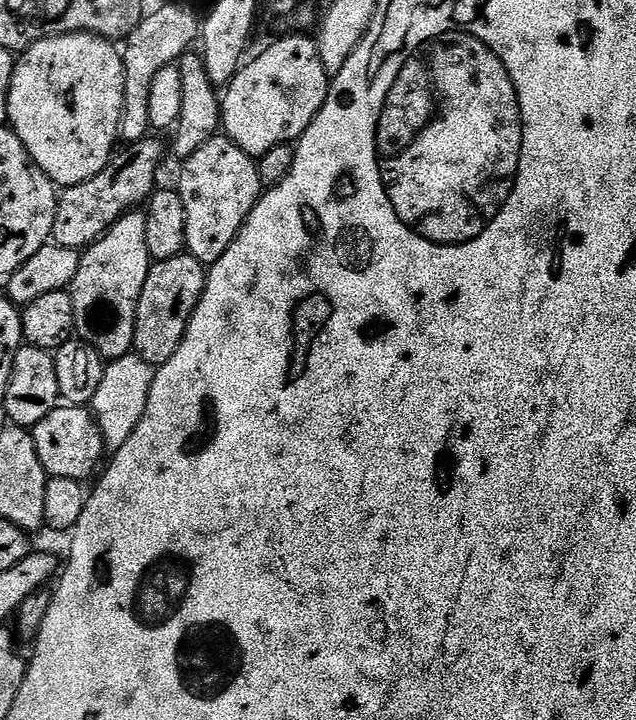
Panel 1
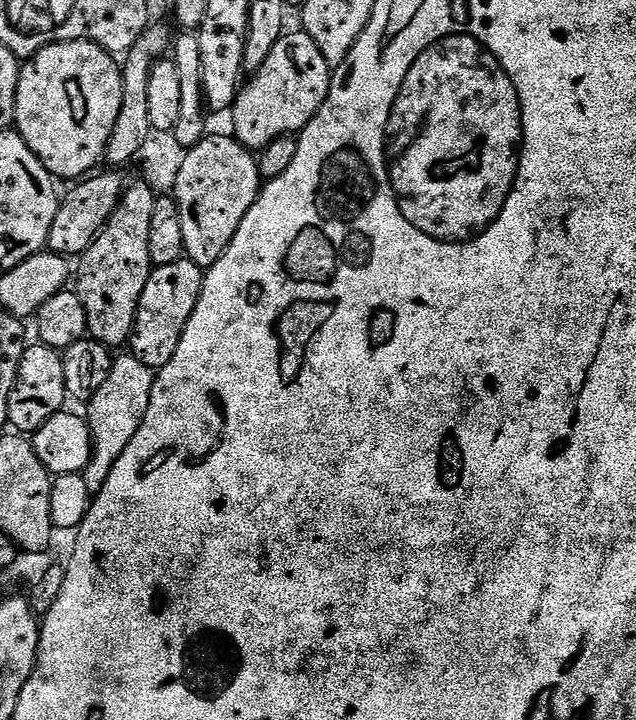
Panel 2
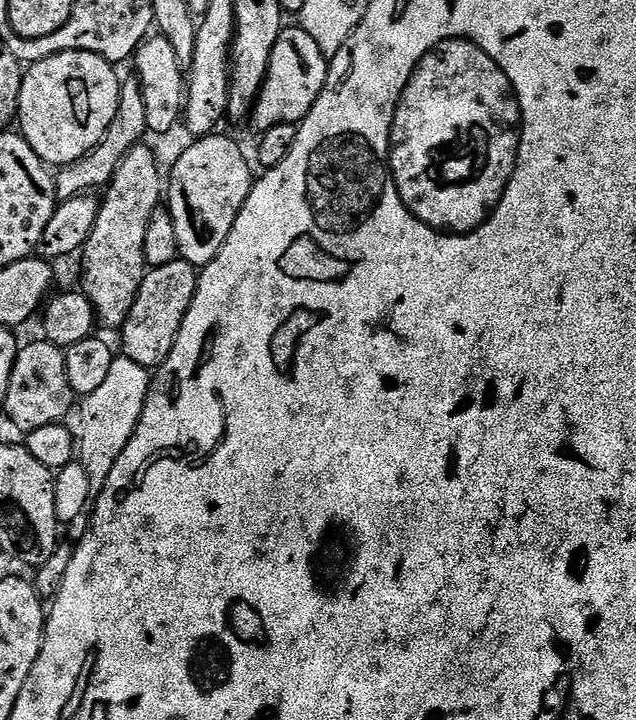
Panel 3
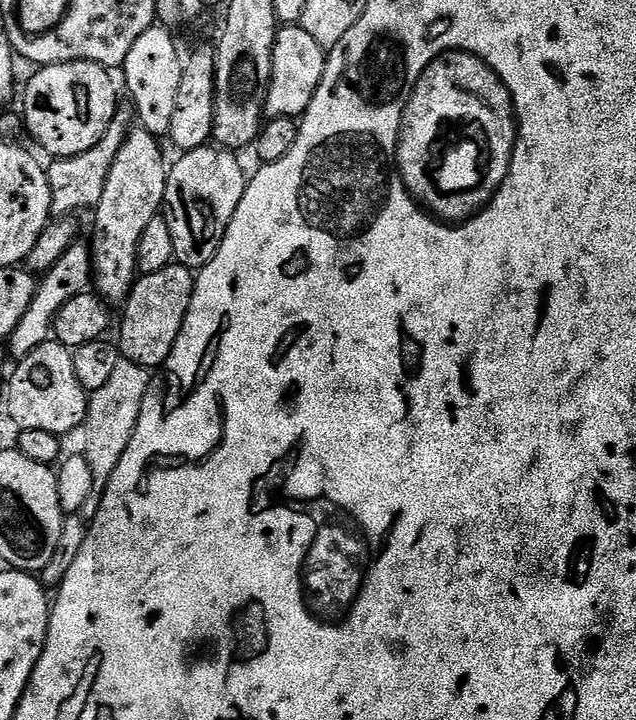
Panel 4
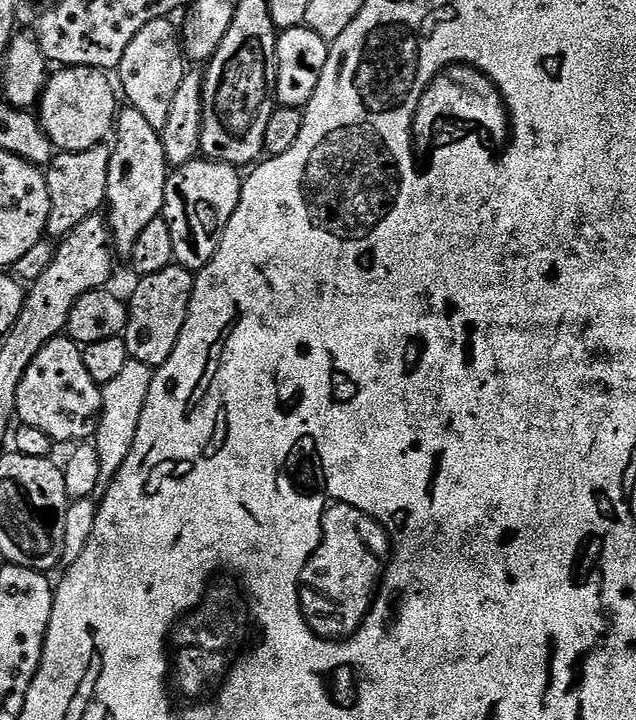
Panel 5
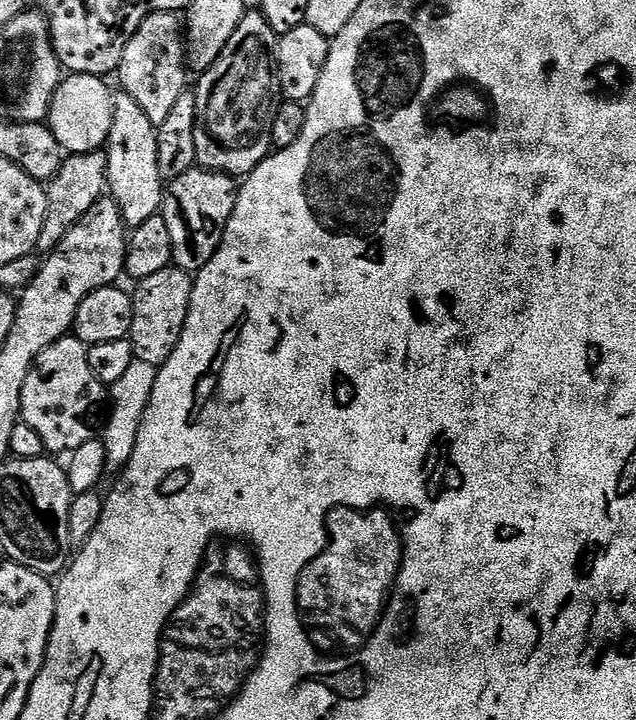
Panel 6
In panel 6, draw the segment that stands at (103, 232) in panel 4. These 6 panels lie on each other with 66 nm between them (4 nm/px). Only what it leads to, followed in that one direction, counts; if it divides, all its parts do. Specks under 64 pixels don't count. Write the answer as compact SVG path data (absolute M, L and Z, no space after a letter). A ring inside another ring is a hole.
M116 94L112 98L112 125L108 135L106 151L108 153L108 192L116 205L125 225L129 229L142 226L146 218L161 211L166 182L158 170L157 125L146 118L142 106L134 98L125 94Z

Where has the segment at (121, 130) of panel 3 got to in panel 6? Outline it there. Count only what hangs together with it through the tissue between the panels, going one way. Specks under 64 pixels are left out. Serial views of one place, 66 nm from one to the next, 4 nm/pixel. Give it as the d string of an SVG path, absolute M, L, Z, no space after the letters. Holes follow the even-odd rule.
M107 151L77 152L69 155L62 170L58 170L58 174L54 174L54 178L47 181L46 191L46 222L42 222L42 234L36 247L41 253L44 251L44 254L51 254L56 251L58 242L62 242L62 238L66 238L71 228L83 218L86 210L90 210L90 206L94 206L94 202L98 202L108 192Z

